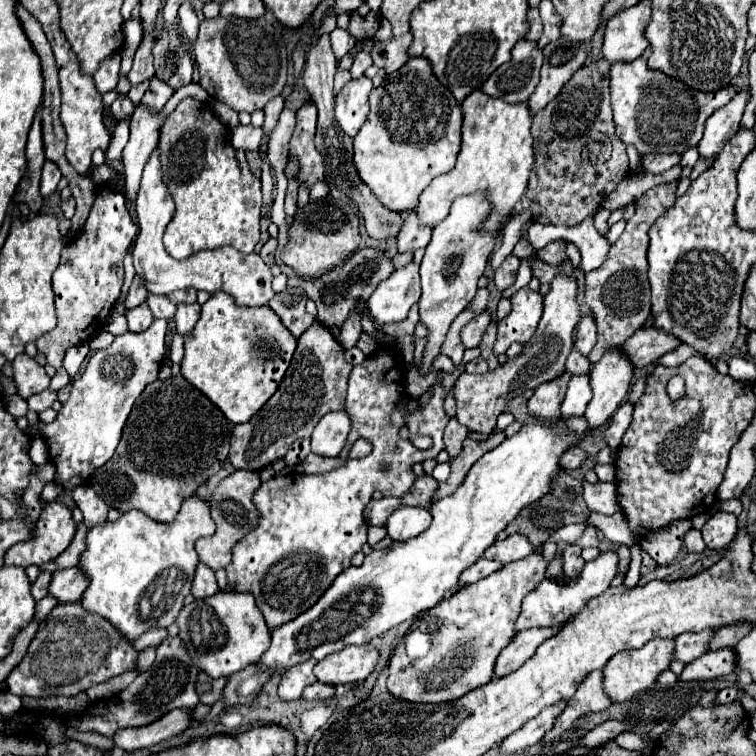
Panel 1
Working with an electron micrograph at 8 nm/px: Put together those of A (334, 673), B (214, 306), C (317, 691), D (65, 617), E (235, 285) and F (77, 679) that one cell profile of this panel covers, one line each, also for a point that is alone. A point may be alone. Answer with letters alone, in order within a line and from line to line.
A
B
C
D F
E

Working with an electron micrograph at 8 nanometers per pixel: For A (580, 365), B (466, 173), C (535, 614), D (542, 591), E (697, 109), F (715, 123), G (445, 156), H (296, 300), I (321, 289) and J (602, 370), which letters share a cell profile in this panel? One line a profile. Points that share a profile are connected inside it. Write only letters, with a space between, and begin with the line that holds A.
A
B
C D
E
F
G
H
I
J

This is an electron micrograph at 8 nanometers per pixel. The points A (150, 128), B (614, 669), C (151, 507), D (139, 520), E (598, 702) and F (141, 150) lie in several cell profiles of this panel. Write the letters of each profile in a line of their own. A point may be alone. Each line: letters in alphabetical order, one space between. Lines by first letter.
A F
B
C
D
E

